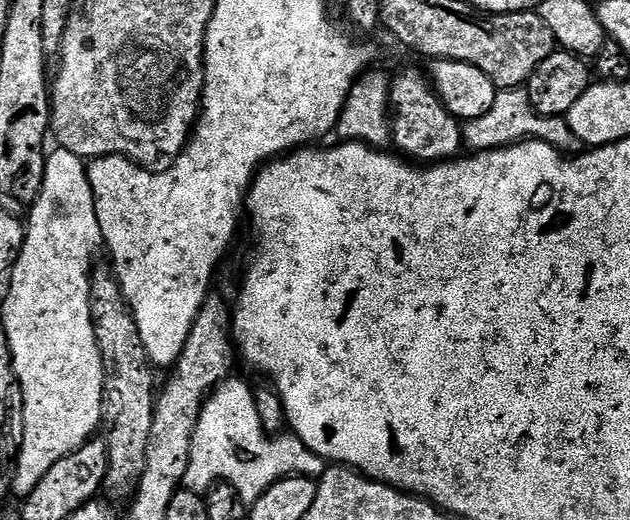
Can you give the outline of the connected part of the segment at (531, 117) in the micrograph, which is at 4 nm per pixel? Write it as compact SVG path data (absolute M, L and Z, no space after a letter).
M525 88L503 89L498 92L492 107L476 119L462 125L462 143L467 150L483 153L489 149L505 149L508 145L517 145L524 140L543 141L556 147L561 153L574 155L583 148L580 139L572 135L565 117L545 117L532 107L529 92Z

